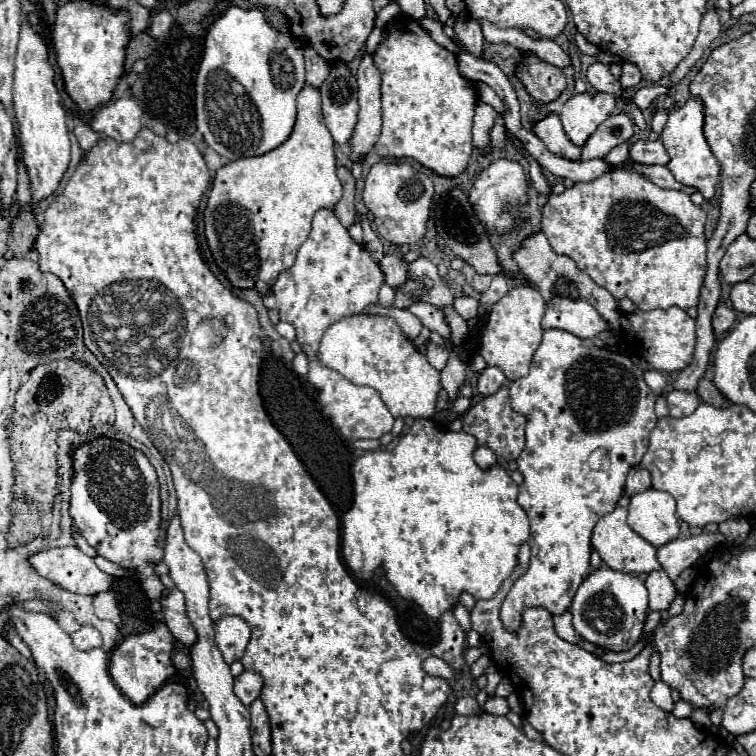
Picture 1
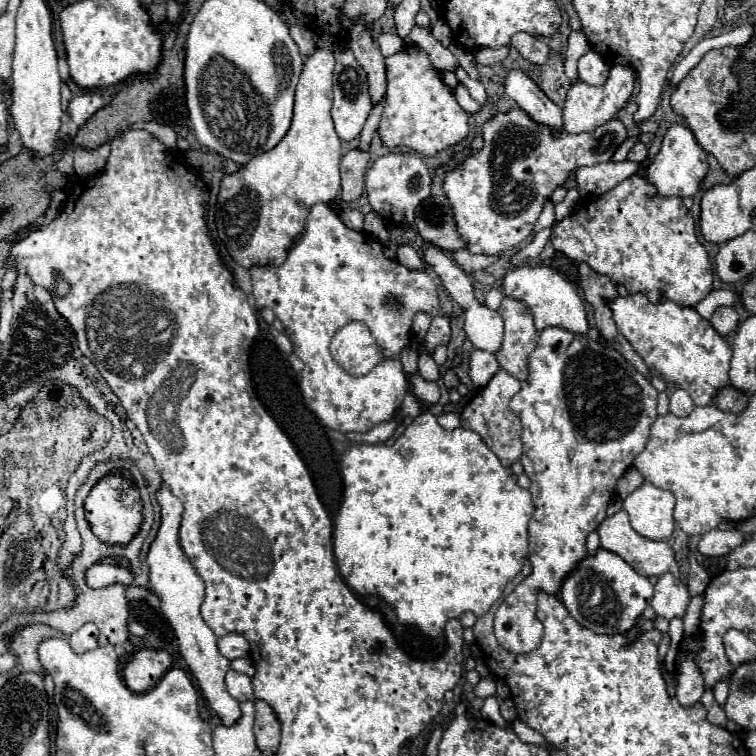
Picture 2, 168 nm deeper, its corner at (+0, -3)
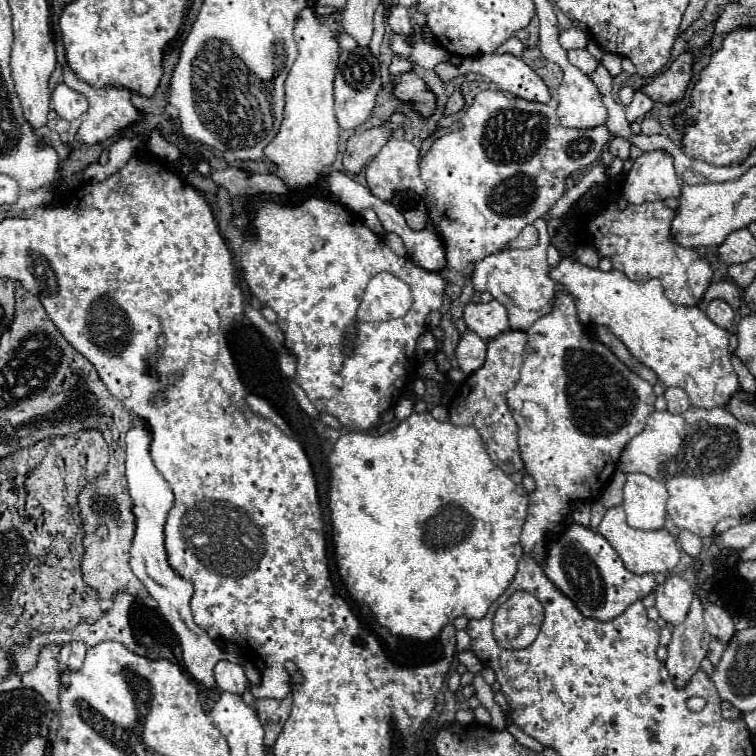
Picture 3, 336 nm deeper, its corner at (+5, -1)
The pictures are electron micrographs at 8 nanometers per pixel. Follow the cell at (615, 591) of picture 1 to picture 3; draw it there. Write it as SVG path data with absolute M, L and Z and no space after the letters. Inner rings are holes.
M573 520L565 522L563 532L549 536L543 570L547 578L577 604L583 616L603 622L619 616L629 604L645 598L657 586L653 574L639 576L629 572L617 552L599 532L593 532L591 528L585 528Z

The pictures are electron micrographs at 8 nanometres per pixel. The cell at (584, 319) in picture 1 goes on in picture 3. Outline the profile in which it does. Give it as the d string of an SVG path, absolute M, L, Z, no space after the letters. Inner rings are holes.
M539 218L535 222L535 228L539 230L539 244L529 250L501 250L495 254L489 254L481 262L477 262L471 282L477 292L491 292L495 300L499 300L507 312L509 322L513 330L529 330L531 324L551 312L553 304L551 298L555 294L555 282L549 278L549 262L547 262L547 246L549 246L549 234L547 234L547 220Z

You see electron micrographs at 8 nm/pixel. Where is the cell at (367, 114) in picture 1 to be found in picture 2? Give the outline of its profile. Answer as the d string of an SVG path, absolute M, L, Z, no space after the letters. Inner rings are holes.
M356 20L350 34L348 34L348 46L354 52L358 64L364 68L368 78L368 92L372 96L372 104L380 104L386 94L386 68L384 68L384 56L374 46L370 30L364 28L364 20Z

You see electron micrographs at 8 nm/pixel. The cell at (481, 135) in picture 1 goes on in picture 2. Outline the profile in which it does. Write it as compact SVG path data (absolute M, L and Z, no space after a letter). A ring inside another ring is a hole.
M458 84L458 86L454 88L454 96L456 96L458 104L460 104L468 114L478 114L478 112L482 110L482 104L476 102L476 100L470 96L470 92L468 92L468 88L466 88L464 84Z

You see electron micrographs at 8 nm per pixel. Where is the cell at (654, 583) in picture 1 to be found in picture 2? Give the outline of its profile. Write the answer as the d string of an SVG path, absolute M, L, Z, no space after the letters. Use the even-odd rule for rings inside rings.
M664 574L658 578L654 586L654 598L650 602L650 606L658 616L664 616L666 620L672 620L676 616L682 618L688 602L690 602L690 596L682 580L674 578L672 574Z

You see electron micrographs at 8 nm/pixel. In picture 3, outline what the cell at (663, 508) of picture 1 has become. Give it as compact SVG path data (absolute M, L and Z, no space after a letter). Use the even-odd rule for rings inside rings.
M641 472L627 474L623 488L623 510L627 514L627 524L637 530L659 530L665 524L665 486Z

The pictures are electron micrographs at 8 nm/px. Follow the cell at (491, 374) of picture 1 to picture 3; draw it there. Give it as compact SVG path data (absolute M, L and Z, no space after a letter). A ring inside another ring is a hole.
M467 330L455 350L455 358L459 362L459 368L469 376L471 372L475 372L477 368L483 366L485 362L485 354L487 354L487 344L483 338L479 338L475 332Z

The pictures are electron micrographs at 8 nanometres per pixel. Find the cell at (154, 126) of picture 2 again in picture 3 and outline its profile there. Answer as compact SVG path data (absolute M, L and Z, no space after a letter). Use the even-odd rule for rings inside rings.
M153 130L153 132L151 132L147 146L149 146L149 150L151 150L153 154L157 154L159 158L163 158L163 160L167 160L167 162L175 162L175 160L181 158L179 148L173 146L173 144L169 144L167 140L163 140L163 136L159 134L159 130Z

